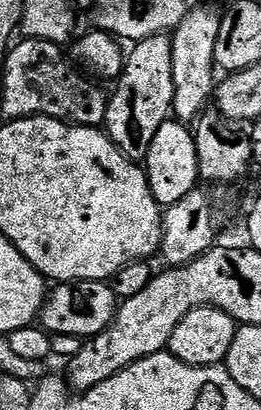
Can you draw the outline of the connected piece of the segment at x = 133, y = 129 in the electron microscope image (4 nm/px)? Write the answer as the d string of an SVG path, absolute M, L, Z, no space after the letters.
M169 34L157 35L141 39L139 43L129 48L122 64L122 73L116 80L118 88L109 92L108 113L104 130L110 140L121 149L129 159L135 161L145 160L148 149L152 149L152 141L164 125L171 118L173 112L173 77L172 77L172 45L173 41Z

